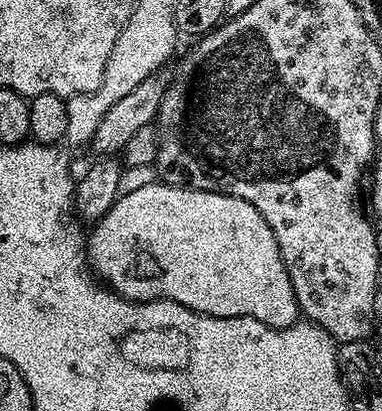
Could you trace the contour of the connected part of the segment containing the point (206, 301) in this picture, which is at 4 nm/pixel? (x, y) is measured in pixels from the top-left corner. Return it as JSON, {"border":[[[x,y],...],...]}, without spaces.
{"border":[[[163,180],[155,181],[148,182],[145,186],[136,186],[133,190],[125,189],[100,221],[91,227],[92,234],[90,230],[86,238],[86,257],[91,273],[112,293],[131,302],[157,302],[159,298],[165,298],[190,308],[195,314],[205,314],[211,318],[253,318],[276,330],[295,326],[301,317],[300,305],[294,296],[294,286],[290,284],[290,276],[286,272],[282,252],[278,252],[278,240],[274,240],[274,232],[270,224],[266,224],[258,208],[254,208],[254,204],[238,196],[219,194],[209,190],[194,190],[191,186],[174,186]]]}

